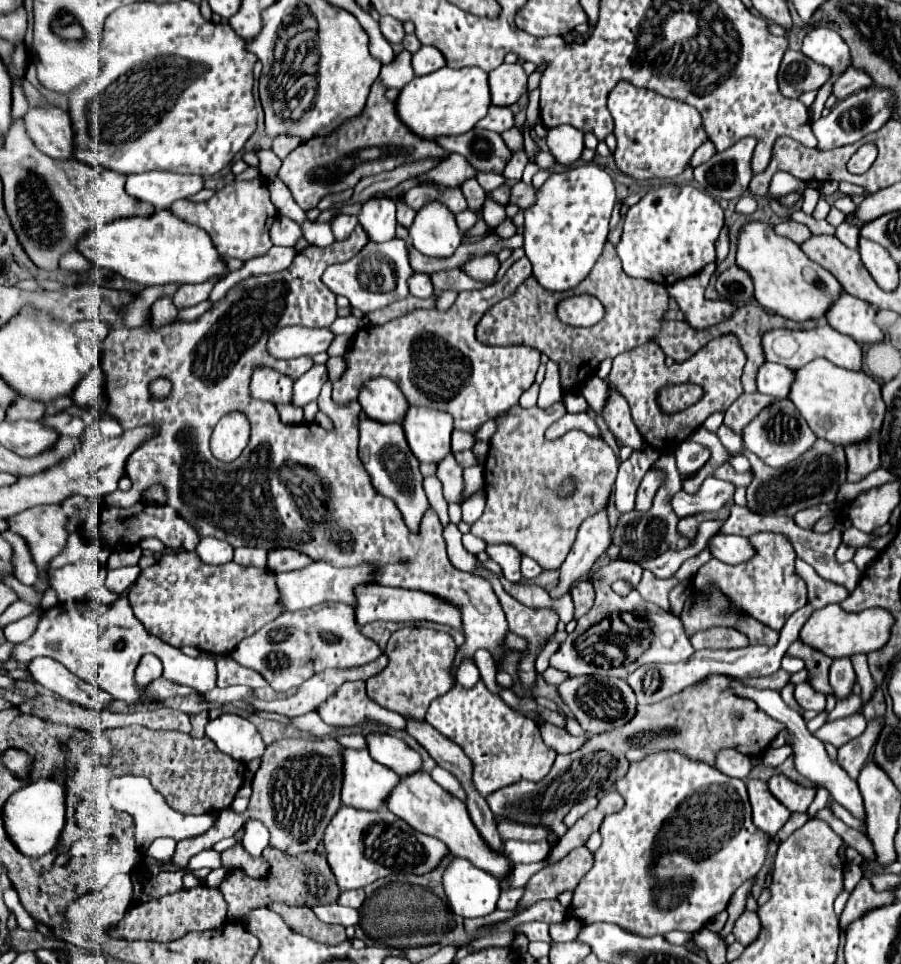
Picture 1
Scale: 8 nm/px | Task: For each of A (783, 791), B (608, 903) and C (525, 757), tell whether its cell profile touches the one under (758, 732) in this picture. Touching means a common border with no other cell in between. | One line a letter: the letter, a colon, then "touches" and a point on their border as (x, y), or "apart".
A: apart
B: touches (688, 757)
C: touches (524, 779)

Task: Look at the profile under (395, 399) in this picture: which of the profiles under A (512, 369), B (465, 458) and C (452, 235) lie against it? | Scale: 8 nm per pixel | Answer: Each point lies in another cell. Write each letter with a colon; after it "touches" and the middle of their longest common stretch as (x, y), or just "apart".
A: touches (390, 380)
B: apart
C: apart

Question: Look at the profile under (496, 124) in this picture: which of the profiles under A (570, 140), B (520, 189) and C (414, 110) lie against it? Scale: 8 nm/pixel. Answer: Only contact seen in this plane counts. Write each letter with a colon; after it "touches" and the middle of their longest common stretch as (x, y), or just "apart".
A: apart
B: apart
C: touches (484, 116)

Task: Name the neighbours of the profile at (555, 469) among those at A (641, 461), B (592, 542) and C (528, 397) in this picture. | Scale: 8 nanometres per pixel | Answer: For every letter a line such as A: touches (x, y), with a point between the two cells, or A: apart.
A: touches (614, 481)
B: touches (576, 535)
C: touches (524, 407)

